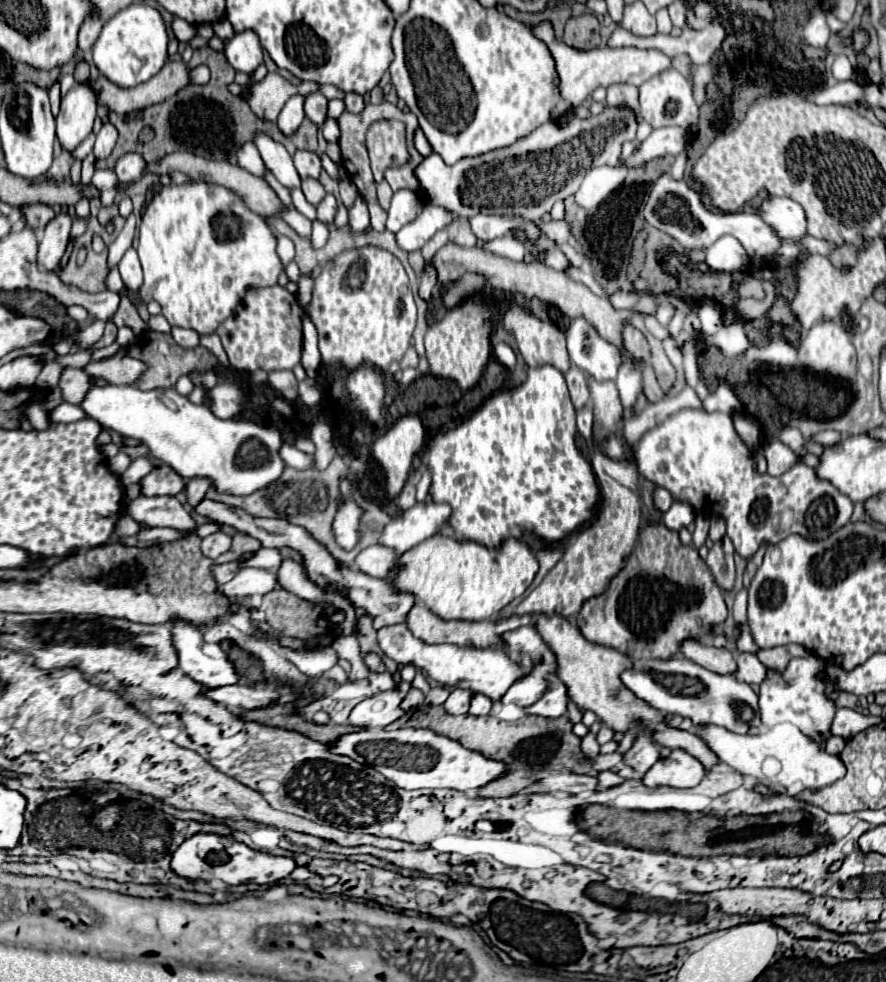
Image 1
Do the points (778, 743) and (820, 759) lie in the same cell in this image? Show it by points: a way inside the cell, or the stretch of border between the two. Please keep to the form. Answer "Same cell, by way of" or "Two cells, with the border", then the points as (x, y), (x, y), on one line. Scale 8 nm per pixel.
Same cell, by way of (799, 756)

